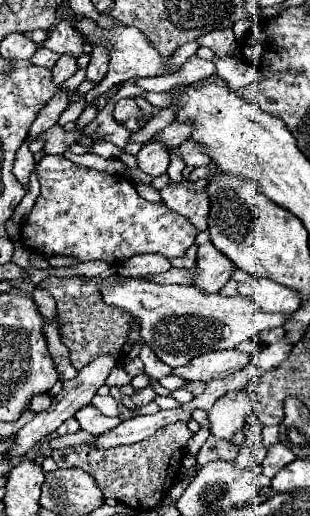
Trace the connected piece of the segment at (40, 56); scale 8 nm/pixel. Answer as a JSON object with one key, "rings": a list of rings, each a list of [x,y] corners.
{"rings":[[[39,47],[39,49],[35,51],[35,55],[33,55],[29,61],[31,61],[33,65],[37,65],[37,67],[53,69],[53,67],[55,67],[55,63],[57,63],[57,59],[59,59],[59,55],[57,55],[57,53],[51,53],[49,49]]]}

